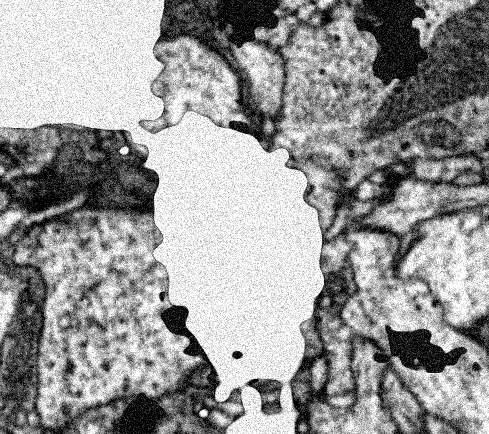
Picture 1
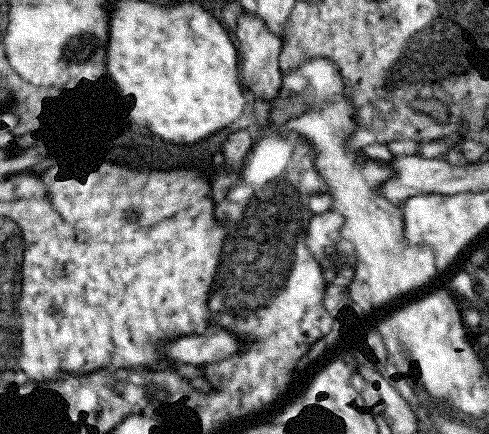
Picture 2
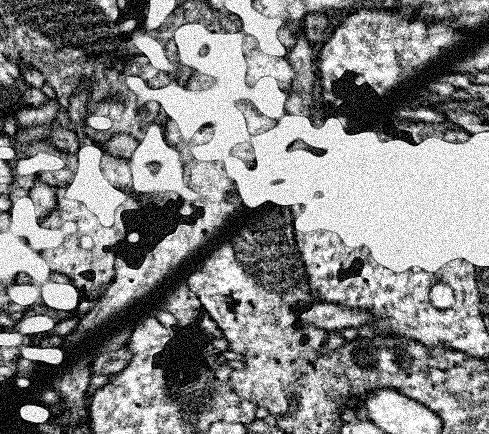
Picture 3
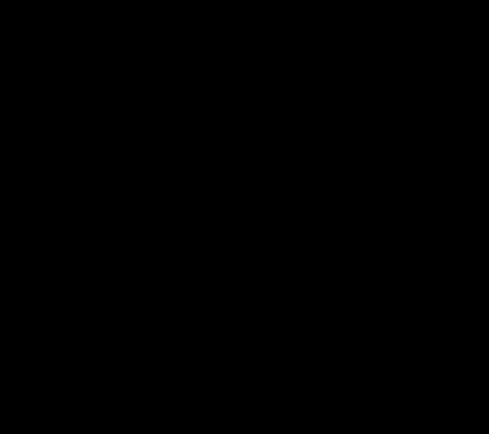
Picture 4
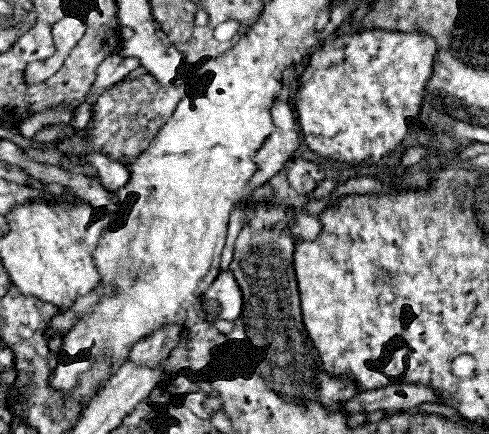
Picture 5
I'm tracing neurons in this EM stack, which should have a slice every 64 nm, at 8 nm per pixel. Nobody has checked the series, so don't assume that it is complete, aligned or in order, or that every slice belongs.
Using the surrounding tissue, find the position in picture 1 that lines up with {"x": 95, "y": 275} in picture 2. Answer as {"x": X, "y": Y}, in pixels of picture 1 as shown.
{"x": 115, "y": 311}

